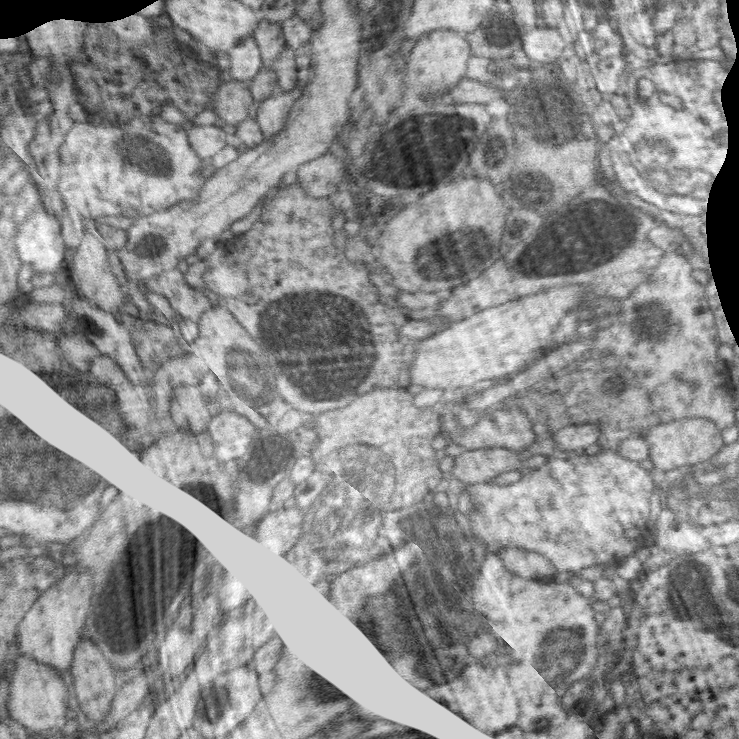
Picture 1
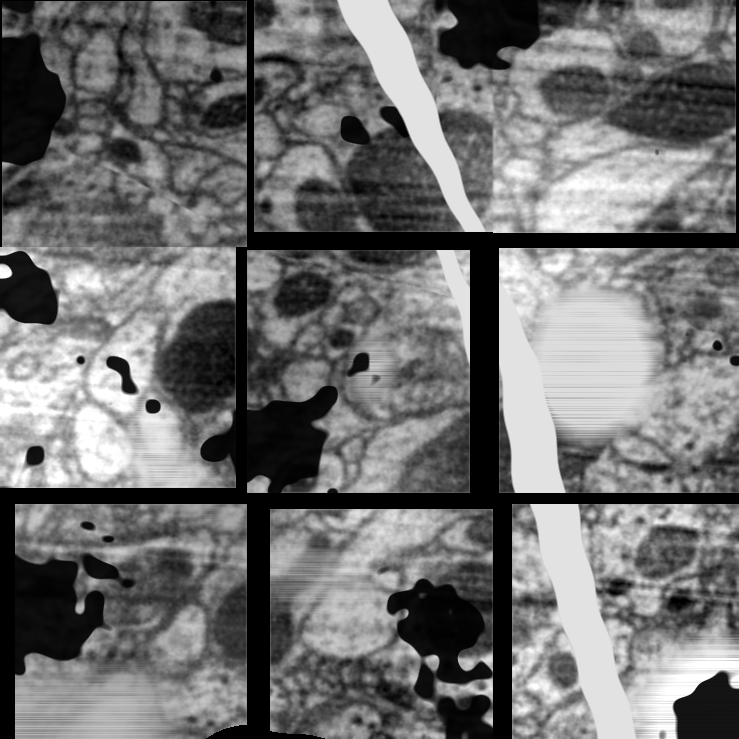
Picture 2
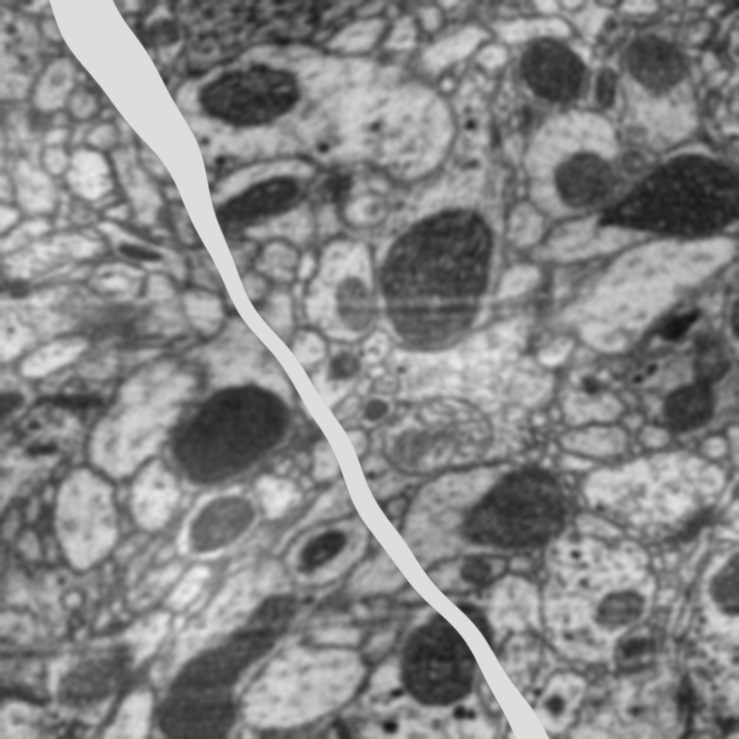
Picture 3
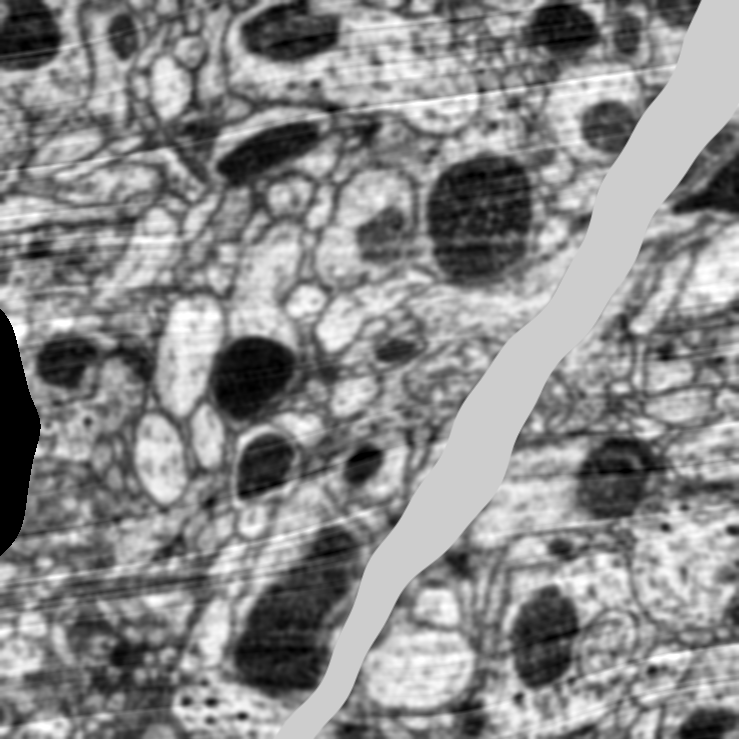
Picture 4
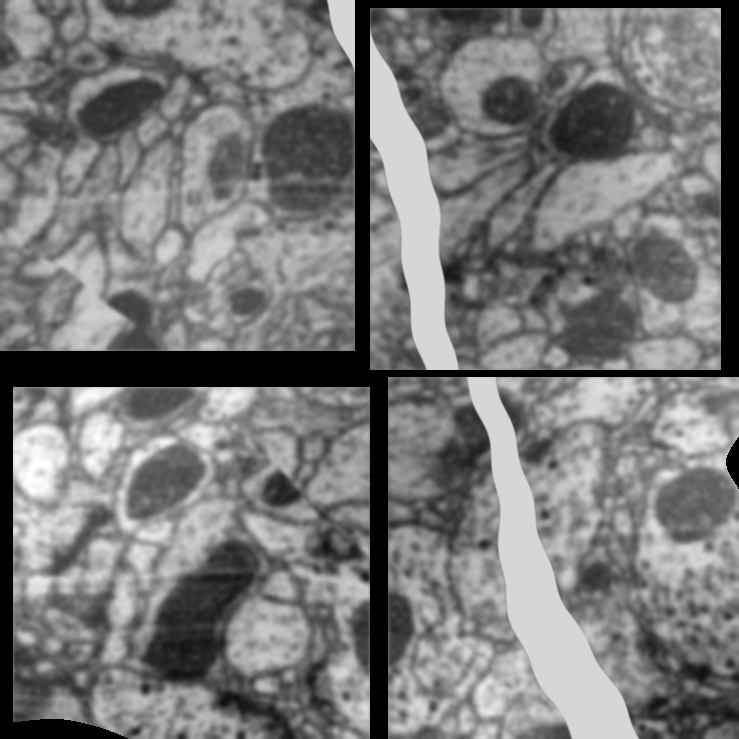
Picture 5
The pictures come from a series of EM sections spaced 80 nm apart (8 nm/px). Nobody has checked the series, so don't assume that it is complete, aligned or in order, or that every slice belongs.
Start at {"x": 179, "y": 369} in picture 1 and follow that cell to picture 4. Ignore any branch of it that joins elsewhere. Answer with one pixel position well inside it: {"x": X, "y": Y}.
{"x": 286, "y": 195}

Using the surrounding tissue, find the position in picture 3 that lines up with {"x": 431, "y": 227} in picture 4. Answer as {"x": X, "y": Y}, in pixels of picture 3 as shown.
{"x": 388, "y": 287}

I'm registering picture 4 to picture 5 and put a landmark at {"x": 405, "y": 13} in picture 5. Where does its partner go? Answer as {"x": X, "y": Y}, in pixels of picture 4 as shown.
{"x": 513, "y": 37}

